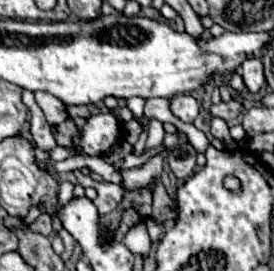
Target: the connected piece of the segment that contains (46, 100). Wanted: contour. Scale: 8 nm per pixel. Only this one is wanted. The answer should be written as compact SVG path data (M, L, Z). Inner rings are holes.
M35 91L33 95L35 95L37 105L43 109L49 125L61 125L61 123L67 119L65 105L63 105L55 95L49 95L49 93L45 93L45 91Z

